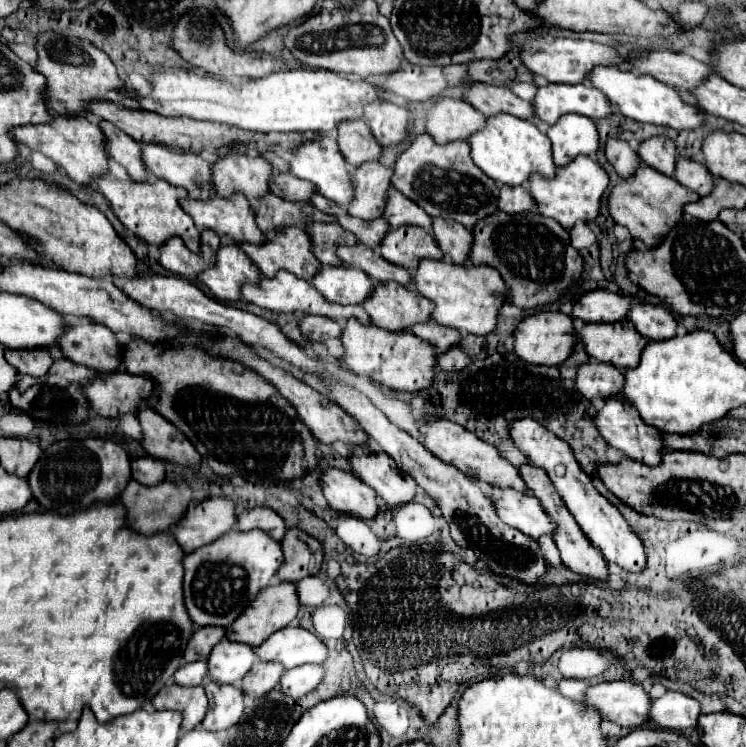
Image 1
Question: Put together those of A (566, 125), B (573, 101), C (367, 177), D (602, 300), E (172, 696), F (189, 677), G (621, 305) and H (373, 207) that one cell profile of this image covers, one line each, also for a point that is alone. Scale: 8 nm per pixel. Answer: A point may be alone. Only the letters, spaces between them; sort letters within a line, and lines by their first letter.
A
B
C H
D G
E
F

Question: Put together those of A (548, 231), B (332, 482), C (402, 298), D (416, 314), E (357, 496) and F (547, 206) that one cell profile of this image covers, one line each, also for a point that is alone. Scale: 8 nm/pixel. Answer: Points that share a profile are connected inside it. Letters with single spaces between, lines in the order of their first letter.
A
B E
C D
F

